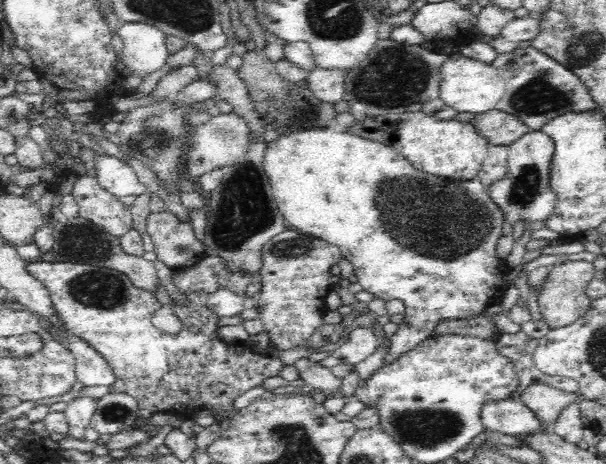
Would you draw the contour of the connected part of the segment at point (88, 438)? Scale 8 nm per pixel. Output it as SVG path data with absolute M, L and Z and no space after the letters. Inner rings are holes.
M86 396L69 402L64 412L68 422L67 435L72 435L72 439L84 442L95 442L100 439L100 433L97 433L90 423L90 419L94 415L95 400Z

